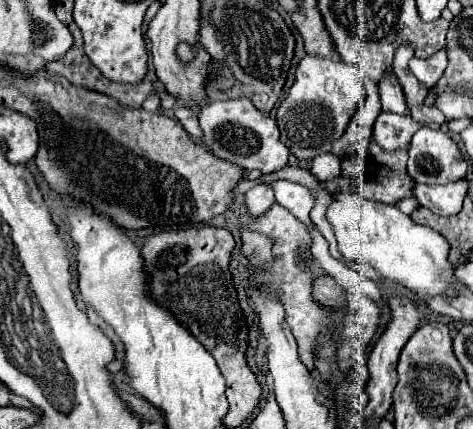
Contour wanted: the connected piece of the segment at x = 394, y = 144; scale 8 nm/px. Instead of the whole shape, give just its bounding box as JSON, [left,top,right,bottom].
[372,112,440,154]

